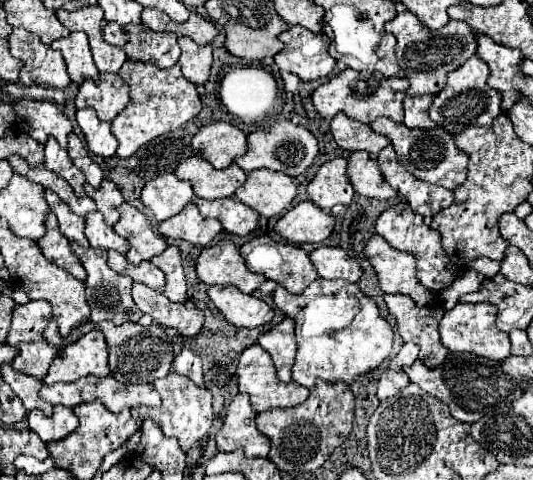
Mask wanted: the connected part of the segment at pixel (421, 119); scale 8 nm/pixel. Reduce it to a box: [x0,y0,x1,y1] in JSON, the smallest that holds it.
[404,95,436,129]

